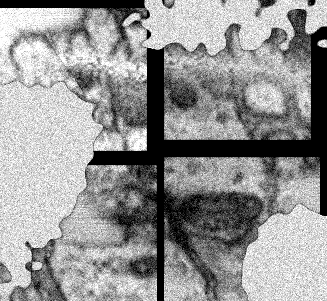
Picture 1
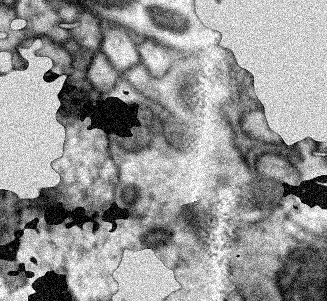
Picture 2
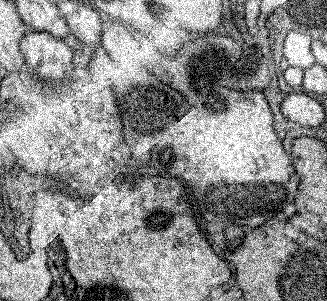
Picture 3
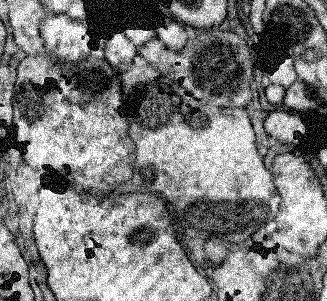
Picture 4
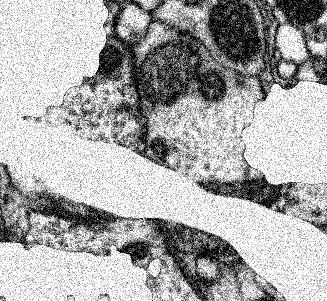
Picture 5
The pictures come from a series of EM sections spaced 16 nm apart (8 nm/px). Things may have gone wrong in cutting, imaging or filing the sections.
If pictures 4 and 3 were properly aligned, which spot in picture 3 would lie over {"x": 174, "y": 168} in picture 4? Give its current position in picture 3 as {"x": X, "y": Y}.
{"x": 193, "y": 151}

